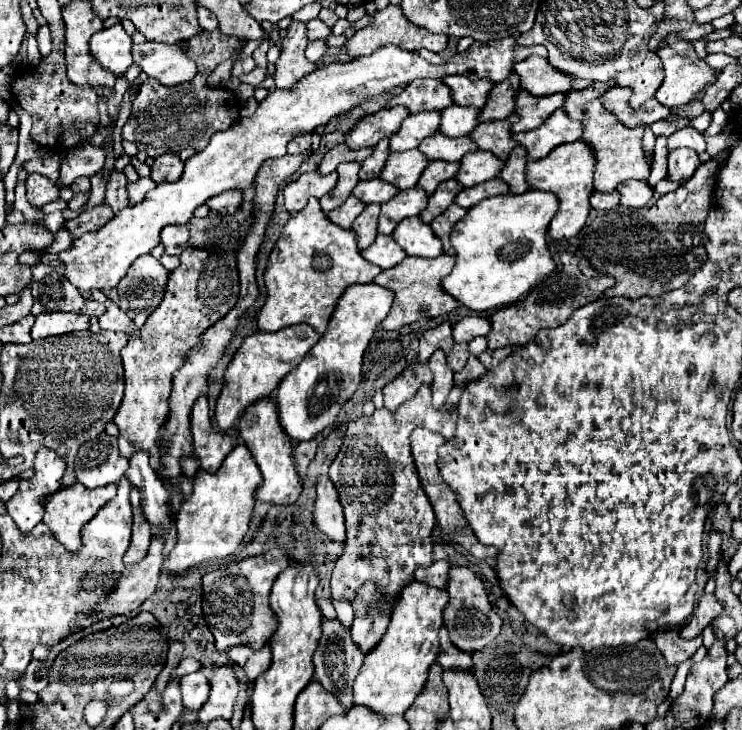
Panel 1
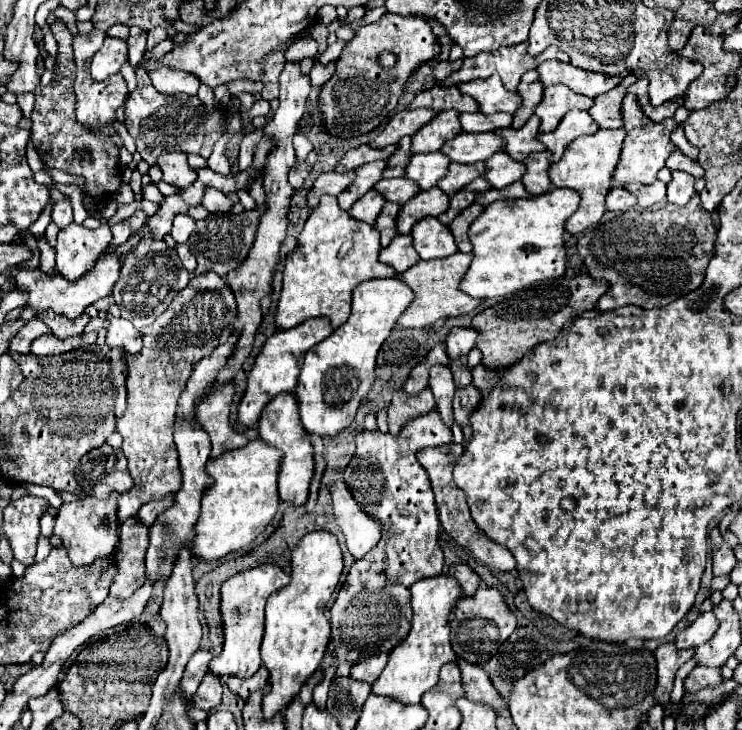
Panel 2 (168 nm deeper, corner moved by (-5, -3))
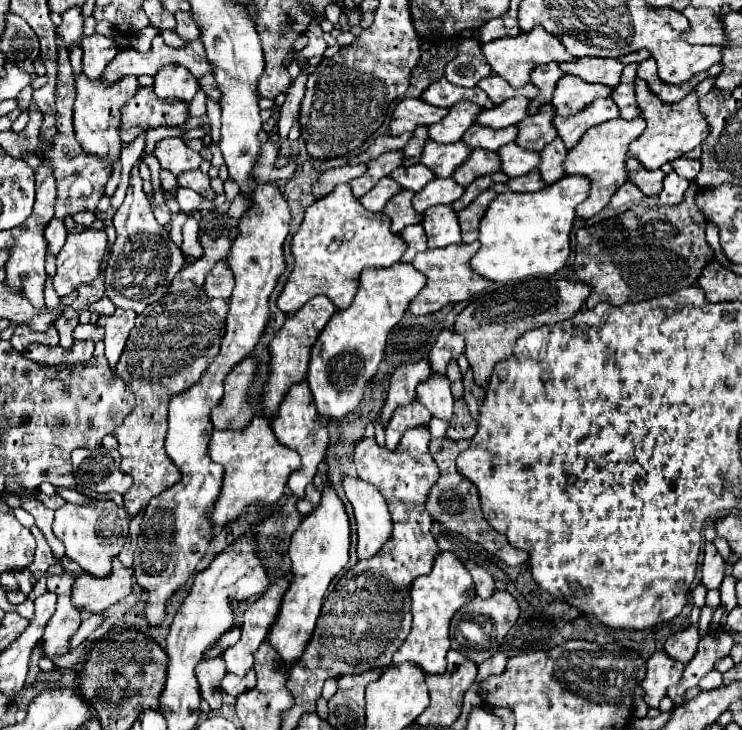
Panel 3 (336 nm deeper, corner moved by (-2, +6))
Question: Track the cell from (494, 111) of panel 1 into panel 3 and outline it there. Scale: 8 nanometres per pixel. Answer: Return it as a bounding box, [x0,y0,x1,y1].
[527,62,563,114]

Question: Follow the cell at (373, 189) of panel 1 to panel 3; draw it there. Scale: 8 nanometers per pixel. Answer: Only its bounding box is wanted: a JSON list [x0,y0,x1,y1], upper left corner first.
[389,164,435,192]

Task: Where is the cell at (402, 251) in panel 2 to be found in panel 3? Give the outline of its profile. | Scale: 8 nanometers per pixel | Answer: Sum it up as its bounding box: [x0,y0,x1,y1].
[399,224,427,262]

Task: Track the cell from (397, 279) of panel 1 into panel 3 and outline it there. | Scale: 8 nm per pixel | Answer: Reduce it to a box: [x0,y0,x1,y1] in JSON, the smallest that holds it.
[407,242,491,316]

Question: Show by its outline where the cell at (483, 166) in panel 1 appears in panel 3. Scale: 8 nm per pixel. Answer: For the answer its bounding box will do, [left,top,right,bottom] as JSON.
[499,142,539,178]

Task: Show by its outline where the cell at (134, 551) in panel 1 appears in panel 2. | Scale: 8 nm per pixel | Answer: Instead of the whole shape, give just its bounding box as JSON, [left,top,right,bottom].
[110,519,148,599]

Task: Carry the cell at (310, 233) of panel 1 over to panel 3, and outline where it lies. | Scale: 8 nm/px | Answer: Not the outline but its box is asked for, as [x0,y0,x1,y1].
[277,184,407,314]

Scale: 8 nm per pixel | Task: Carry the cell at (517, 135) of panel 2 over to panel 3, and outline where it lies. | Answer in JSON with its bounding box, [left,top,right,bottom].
[515,104,557,150]

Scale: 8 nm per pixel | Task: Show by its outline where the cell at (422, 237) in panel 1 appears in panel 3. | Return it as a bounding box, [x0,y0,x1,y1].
[421,206,461,248]

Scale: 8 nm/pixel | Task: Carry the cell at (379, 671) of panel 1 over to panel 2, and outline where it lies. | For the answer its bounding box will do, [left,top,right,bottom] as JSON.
[372,573,464,703]

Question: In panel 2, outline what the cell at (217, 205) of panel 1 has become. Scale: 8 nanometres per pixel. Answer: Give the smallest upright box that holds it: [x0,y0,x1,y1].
[202,187,232,214]

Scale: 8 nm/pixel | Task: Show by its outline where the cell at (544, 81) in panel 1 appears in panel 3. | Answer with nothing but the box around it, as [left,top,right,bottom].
[559,58,623,86]

